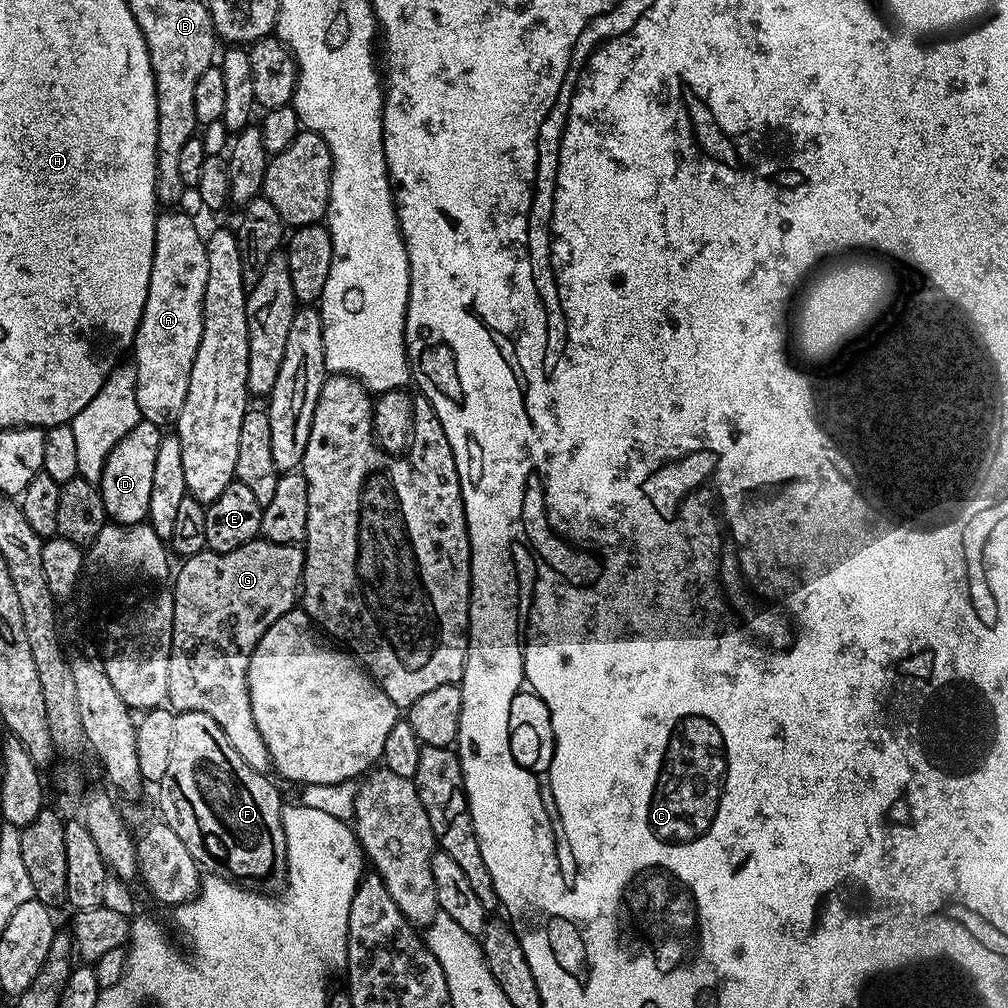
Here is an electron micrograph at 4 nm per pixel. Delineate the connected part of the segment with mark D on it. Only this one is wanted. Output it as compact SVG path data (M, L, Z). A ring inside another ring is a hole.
M140 418L137 419L134 430L130 430L130 434L126 434L114 446L114 450L110 450L98 485L109 521L127 526L139 524L147 517L150 485L154 483L154 462L158 459L161 435L161 425Z

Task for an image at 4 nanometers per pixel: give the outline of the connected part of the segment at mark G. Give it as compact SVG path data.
M257 538L229 552L205 550L183 561L176 585L170 588L174 598L174 626L170 646L167 703L176 712L206 714L222 726L222 734L230 746L238 750L242 762L250 770L267 773L272 759L258 734L248 694L248 667L254 654L254 646L282 618L282 614L293 611L298 604L298 593L304 579L304 549L298 544L279 544Z

